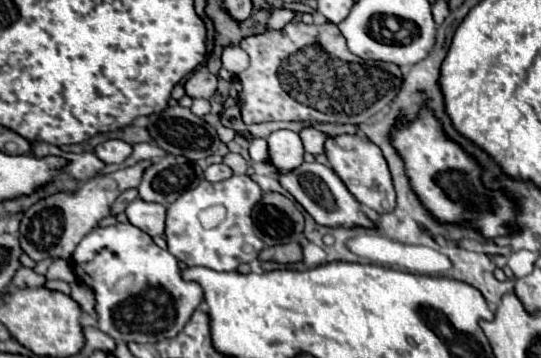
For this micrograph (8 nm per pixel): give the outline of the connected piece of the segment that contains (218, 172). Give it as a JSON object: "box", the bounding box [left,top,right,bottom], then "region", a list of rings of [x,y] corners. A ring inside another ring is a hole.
{"box":[203,164,233,182],"region":[[[211,164],[211,166],[203,172],[203,176],[205,176],[209,182],[221,182],[221,180],[233,176],[233,172],[231,172],[225,164]]]}

